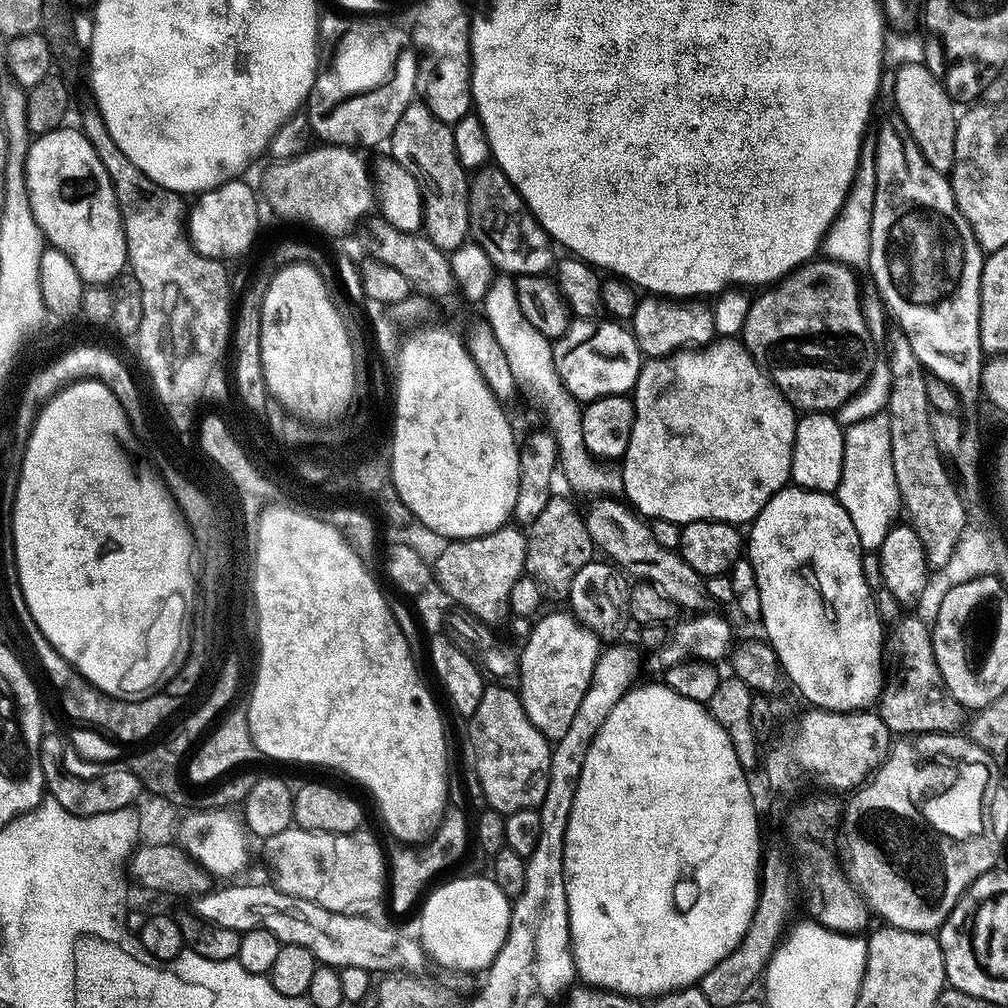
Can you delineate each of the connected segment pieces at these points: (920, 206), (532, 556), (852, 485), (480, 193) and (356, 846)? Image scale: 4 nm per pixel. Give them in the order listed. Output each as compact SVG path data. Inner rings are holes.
M894 110L889 112L875 133L875 202L872 207L871 249L866 266L923 369L946 382L959 396L961 405L972 406L982 396L980 283L986 253L957 208L951 181L926 162L900 114Z
M552 494L542 512L527 525L526 535L525 573L538 582L545 601L567 601L568 587L574 582L578 570L594 559L594 545L585 513L580 513L566 497Z
M877 412L855 424L844 433L843 476L836 491L839 503L858 530L863 549L879 549L902 512L899 490L895 482L891 458L890 428L887 413Z
M485 166L471 177L468 186L468 230L471 239L486 250L501 273L539 276L536 268L547 273L553 267L553 245L548 233L536 220L535 214L528 210L524 199L501 168Z
M293 826L267 837L263 841L264 856L272 871L271 883L294 898L306 898L306 902L314 902L331 912L365 916L368 921L383 921L384 908L386 912L386 852L383 847L380 849L379 842L370 833L364 831L330 834Z

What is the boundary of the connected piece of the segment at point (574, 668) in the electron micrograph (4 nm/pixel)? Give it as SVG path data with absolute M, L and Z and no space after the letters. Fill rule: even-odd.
M564 612L541 615L531 625L531 632L523 641L524 649L518 652L518 691L526 718L530 718L550 742L560 740L566 730L570 730L570 722L574 722L574 714L592 681L594 666L602 651L598 638L575 616Z

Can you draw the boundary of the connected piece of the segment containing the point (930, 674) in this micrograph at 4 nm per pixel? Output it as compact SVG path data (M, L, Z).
M905 615L895 625L896 652L900 657L896 660L896 673L887 677L884 691L878 701L878 715L882 722L886 722L889 732L900 738L911 738L917 734L956 734L965 727L966 709L959 704L950 694L950 690L944 684L942 674L936 665L936 655L932 645L932 634L929 625L923 624L916 616Z

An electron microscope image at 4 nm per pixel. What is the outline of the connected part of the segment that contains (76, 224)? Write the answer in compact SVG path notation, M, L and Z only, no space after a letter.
M68 127L55 128L44 136L35 137L29 143L24 173L30 206L34 210L38 226L44 231L45 241L51 247L62 250L62 254L66 254L66 258L74 262L74 270L78 270L85 285L108 286L113 283L117 275L125 271L128 263L128 247L120 207L116 201L114 186L106 174L106 166L102 166L94 146L90 146L83 131Z

